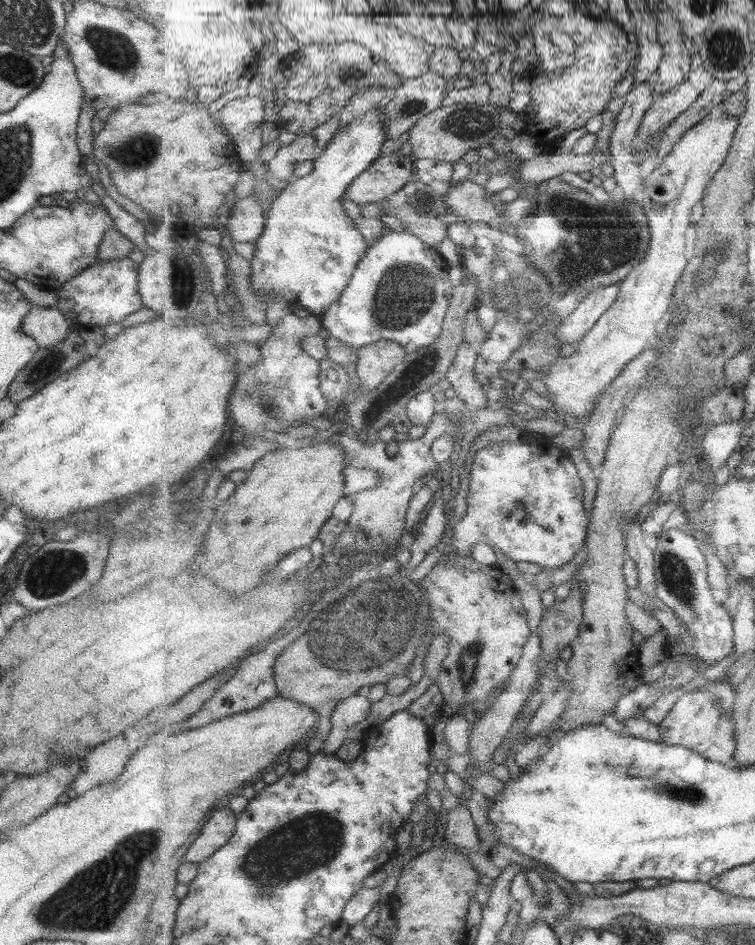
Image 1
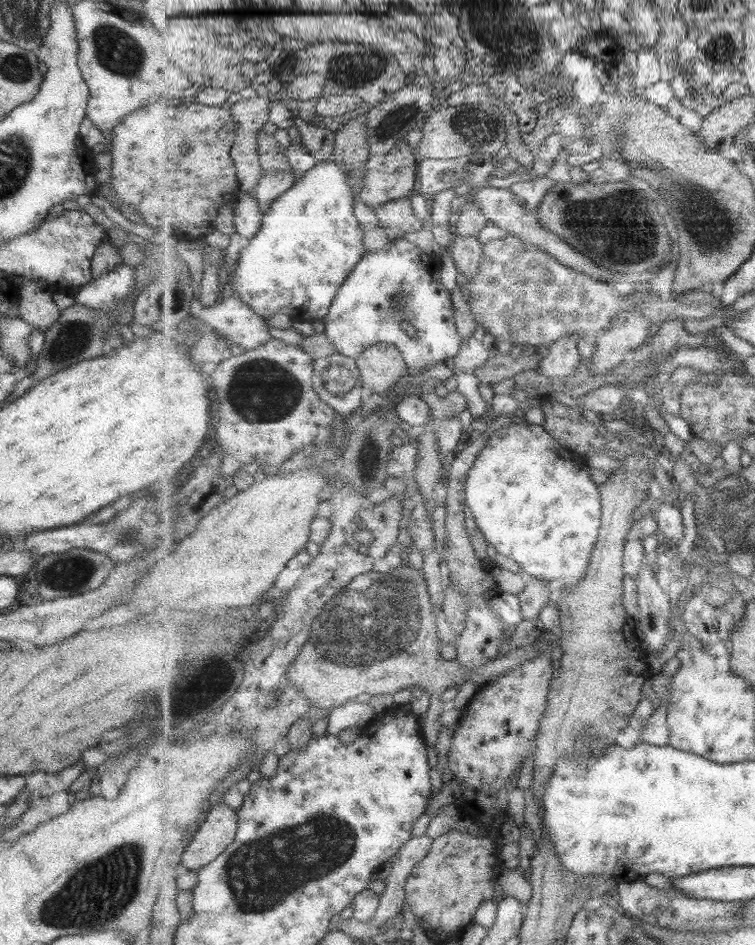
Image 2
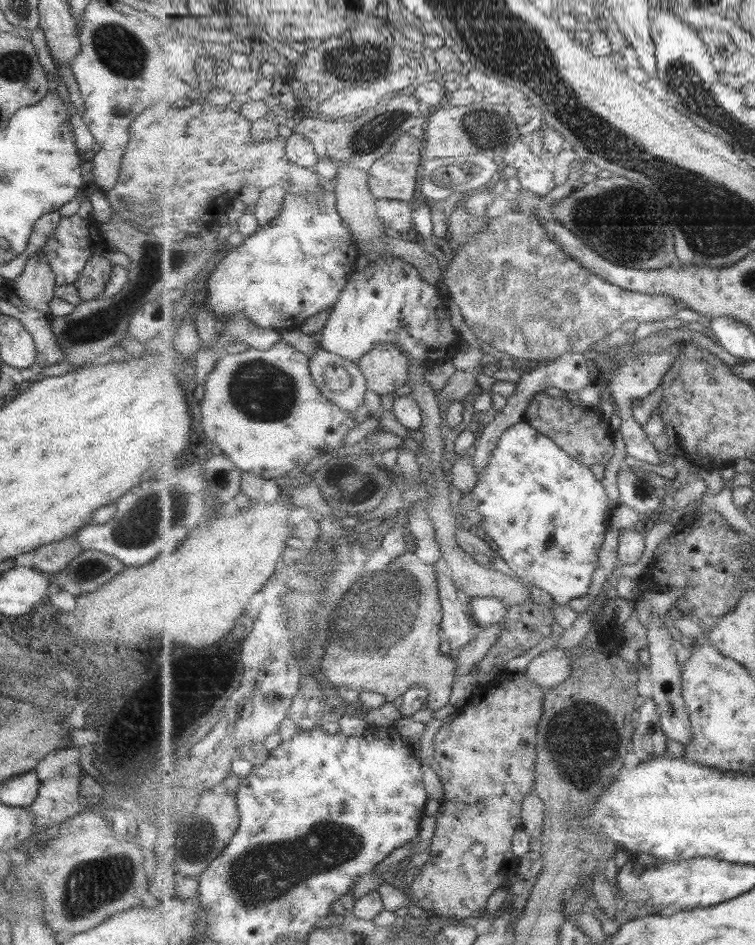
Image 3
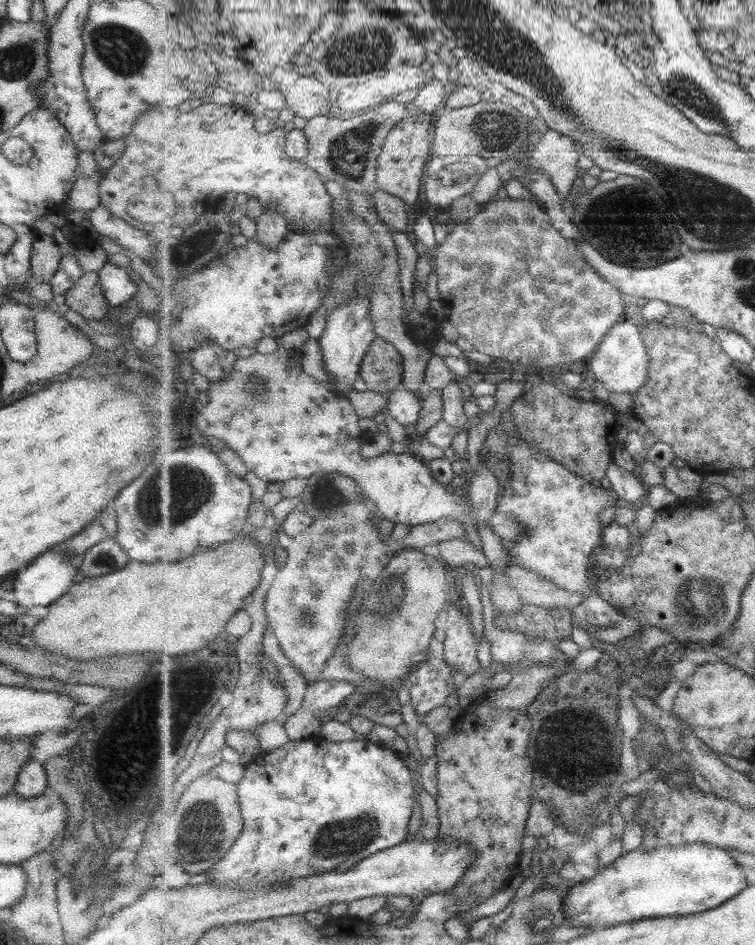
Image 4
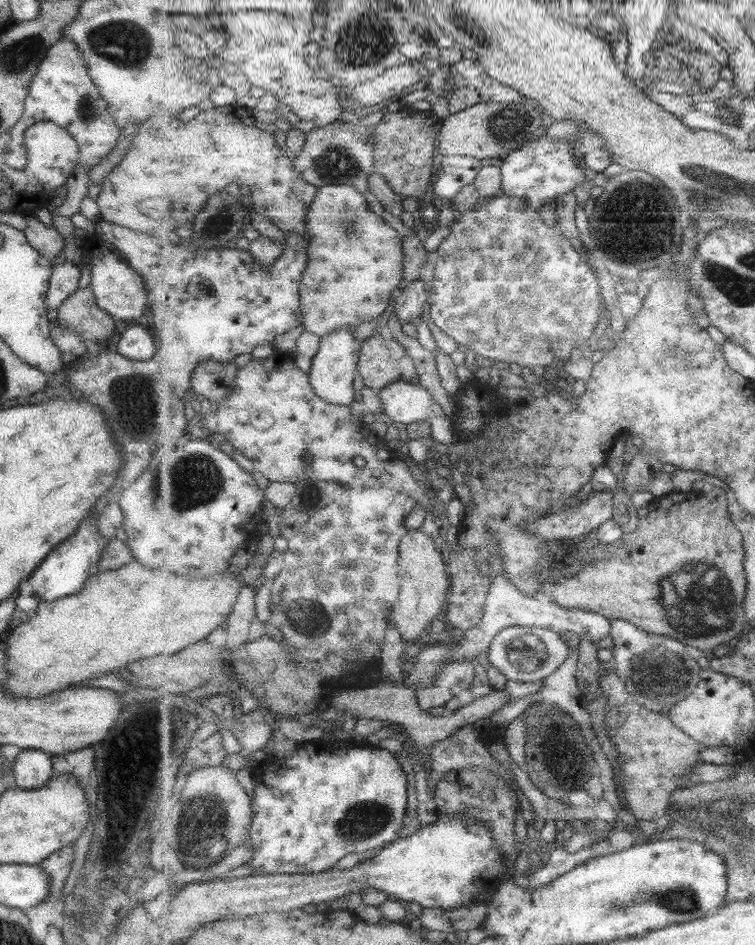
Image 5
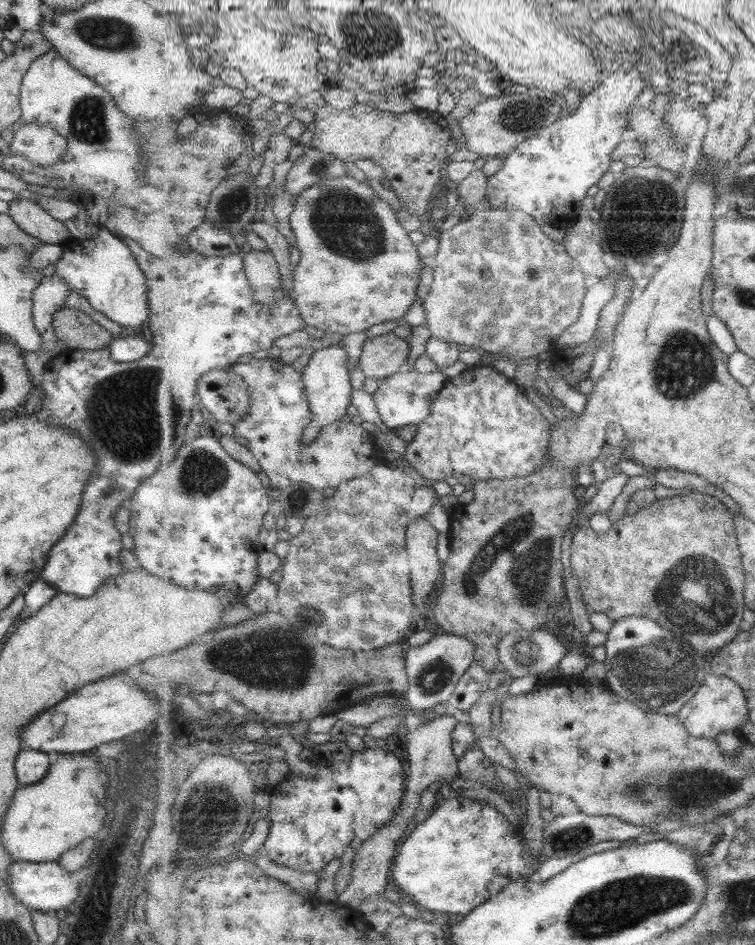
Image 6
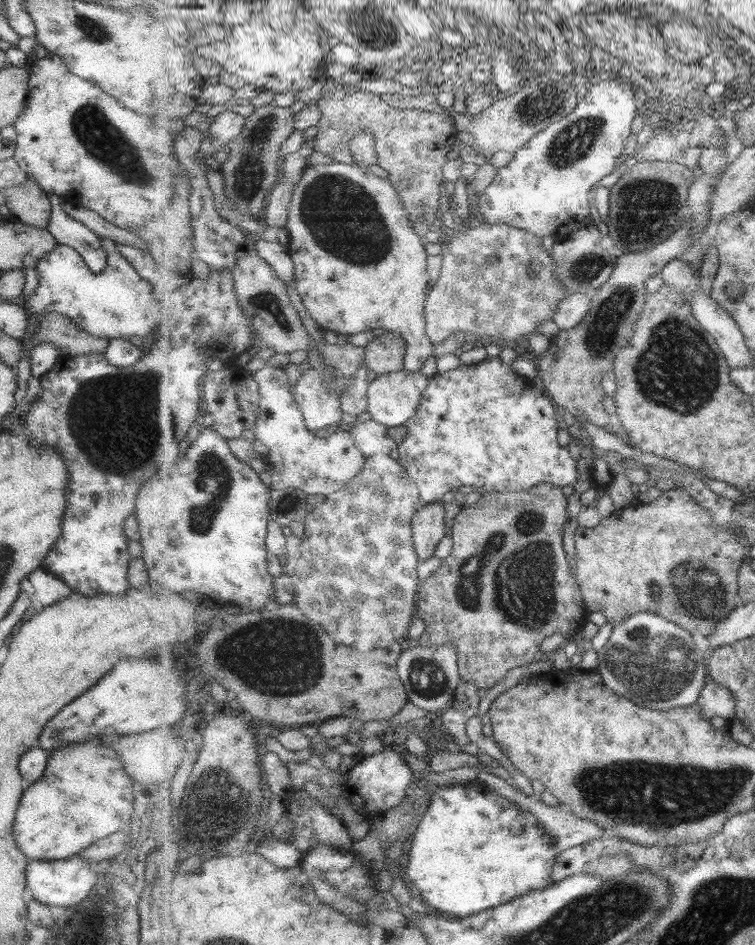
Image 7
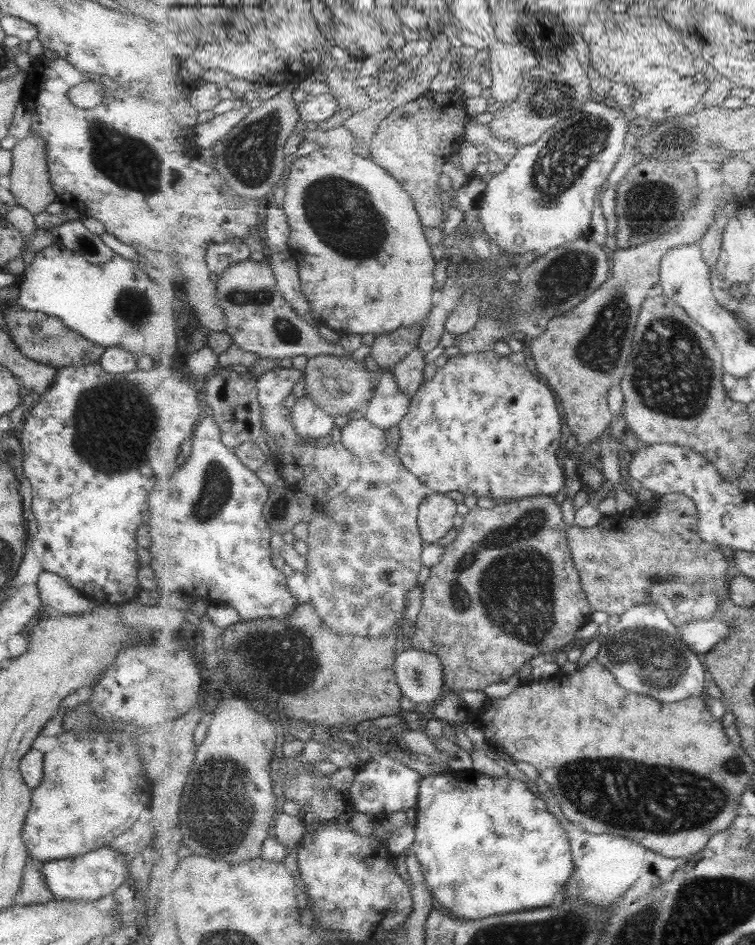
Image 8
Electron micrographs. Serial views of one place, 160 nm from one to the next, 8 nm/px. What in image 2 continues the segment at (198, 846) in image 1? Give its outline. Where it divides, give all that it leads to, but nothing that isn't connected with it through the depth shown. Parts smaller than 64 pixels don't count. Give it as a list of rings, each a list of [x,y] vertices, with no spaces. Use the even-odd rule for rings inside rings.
[[[227,803],[212,804],[203,822],[194,832],[193,842],[183,853],[183,870],[199,872],[219,858],[235,842],[239,823],[238,811]]]

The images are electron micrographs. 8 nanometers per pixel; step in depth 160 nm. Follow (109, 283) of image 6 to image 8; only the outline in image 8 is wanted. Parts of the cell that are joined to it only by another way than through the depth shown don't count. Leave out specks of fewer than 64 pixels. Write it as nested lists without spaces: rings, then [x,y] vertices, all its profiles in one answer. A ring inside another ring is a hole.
[[[57,242],[43,247],[34,254],[27,266],[16,270],[20,280],[15,308],[41,312],[58,318],[69,330],[80,334],[85,340],[97,346],[119,346],[134,354],[141,364],[171,363],[177,352],[177,326],[173,312],[173,296],[161,291],[161,286],[154,283],[133,261],[113,256],[103,264],[89,264],[76,252]]]

